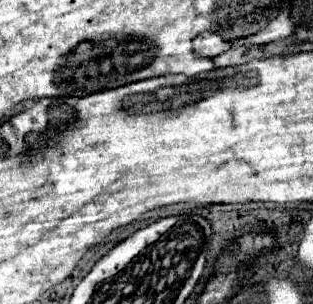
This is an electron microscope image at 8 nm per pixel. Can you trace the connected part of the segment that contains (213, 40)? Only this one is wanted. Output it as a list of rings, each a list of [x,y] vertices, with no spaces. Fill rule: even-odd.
[[[211,31],[201,33],[201,35],[197,37],[197,41],[193,41],[193,43],[195,43],[197,53],[199,53],[199,55],[205,55],[205,57],[215,57],[215,55],[219,55],[219,53],[215,51],[217,47],[221,47],[221,51],[225,51],[225,49],[229,47],[229,41],[225,41],[223,37],[219,37],[219,35],[211,33]],[[199,49],[203,49],[203,51],[199,51]]]

